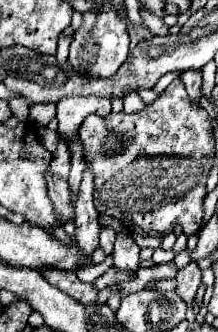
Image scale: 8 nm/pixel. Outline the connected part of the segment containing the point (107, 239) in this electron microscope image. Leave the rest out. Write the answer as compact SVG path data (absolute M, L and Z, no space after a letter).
M101 226L100 228L100 246L106 255L110 255L113 250L116 232L110 226Z

